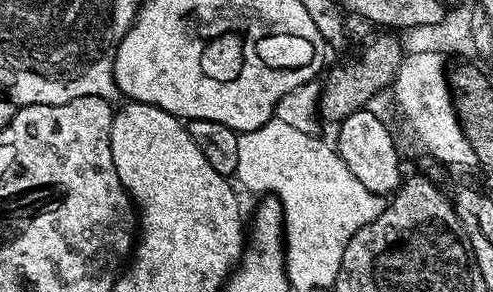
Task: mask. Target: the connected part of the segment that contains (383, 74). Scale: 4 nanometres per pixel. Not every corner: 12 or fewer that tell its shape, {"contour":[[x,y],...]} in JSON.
{"contour":[[374,36],[328,70],[323,117],[339,123],[392,86],[402,42]]}

